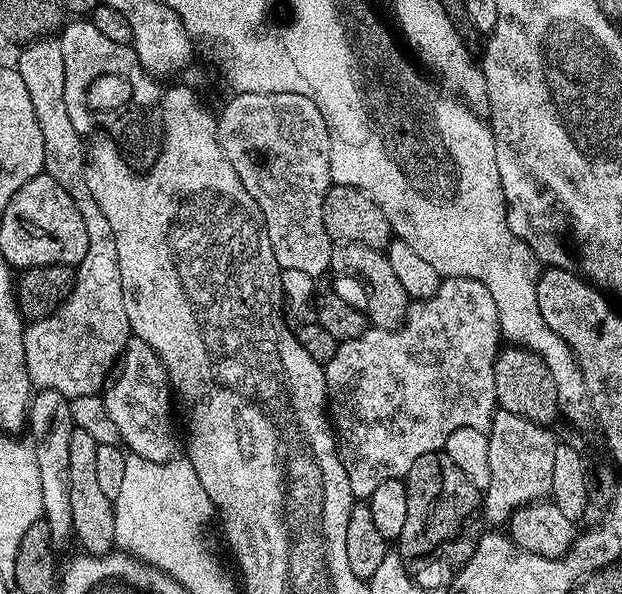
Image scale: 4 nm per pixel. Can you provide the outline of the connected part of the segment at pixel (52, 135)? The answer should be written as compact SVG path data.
M43 38L34 41L32 44L25 45L19 52L22 53L18 56L16 67L20 74L20 78L24 78L24 87L28 89L28 98L32 100L32 111L36 113L36 122L40 126L40 134L44 138L45 175L56 178L56 182L60 182L60 186L64 186L64 190L68 190L72 202L76 202L76 206L80 210L80 218L84 218L84 230L88 230L88 250L84 254L84 258L76 266L74 285L68 294L68 298L48 318L35 320L25 325L22 333L22 337L24 338L24 362L28 366L30 382L35 389L41 390L47 388L48 390L54 390L56 394L62 394L66 396L67 400L72 401L81 396L93 396L103 387L102 379L104 379L106 375L109 377L112 369L119 363L122 353L126 350L126 345L129 344L132 339L132 333L130 331L130 323L128 322L128 314L124 314L124 290L120 282L120 258L116 258L116 238L112 235L112 226L108 226L108 218L104 218L104 214L100 214L100 206L96 206L96 200L92 198L92 192L88 190L88 182L86 181L87 149L84 147L84 144L82 148L82 136L78 133L77 126L74 125L77 124L75 117L68 114L68 106L64 103L64 54L60 54L60 42L57 38Z

